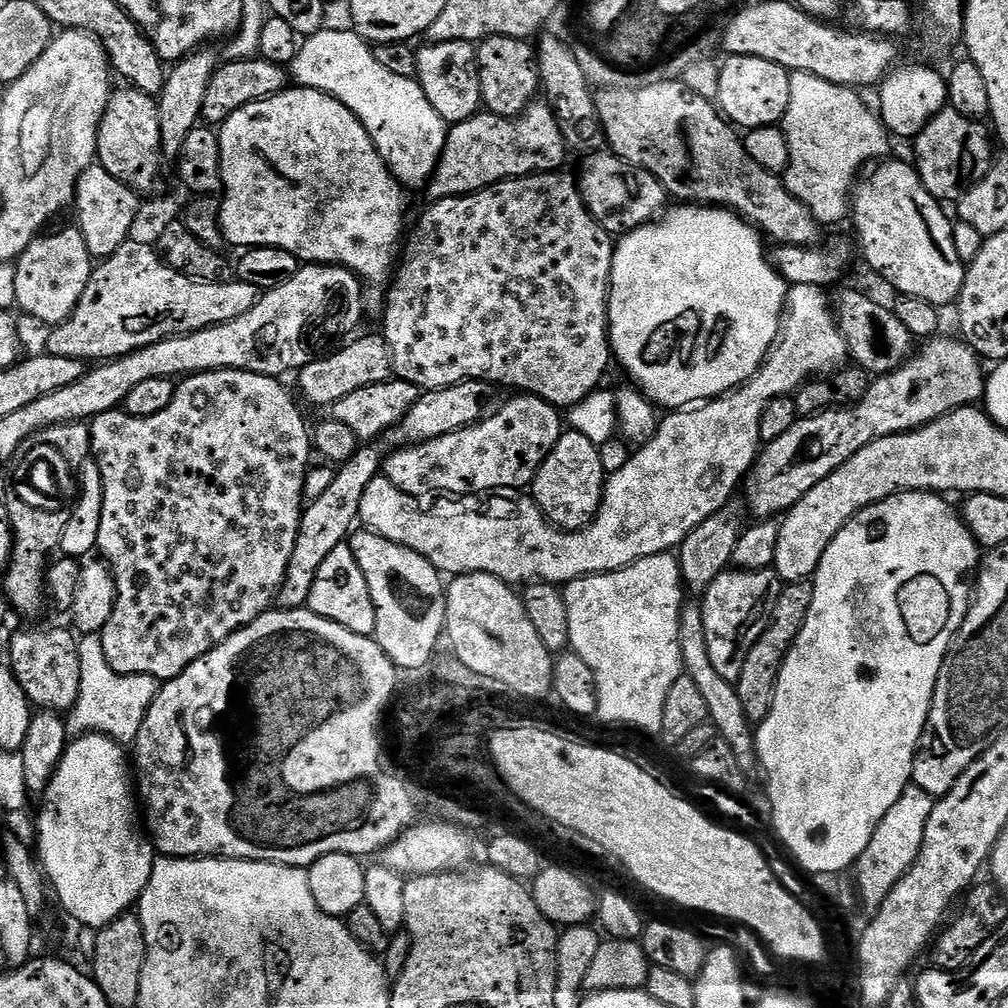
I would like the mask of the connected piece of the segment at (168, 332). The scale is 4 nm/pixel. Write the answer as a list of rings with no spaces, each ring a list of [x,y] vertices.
[[[136,238],[129,239],[114,255],[97,263],[92,269],[84,293],[74,306],[74,310],[61,324],[55,325],[48,336],[47,355],[74,358],[85,362],[107,362],[121,356],[129,356],[142,348],[149,348],[169,336],[186,336],[215,324],[225,324],[238,314],[246,314],[256,305],[258,289],[245,280],[233,278],[223,284],[208,284],[204,280],[191,280],[174,270],[165,260],[160,259],[159,251],[148,244],[139,244]]]

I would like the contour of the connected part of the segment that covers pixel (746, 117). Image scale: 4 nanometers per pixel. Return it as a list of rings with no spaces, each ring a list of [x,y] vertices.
[[[750,55],[724,58],[719,67],[717,105],[721,113],[735,126],[744,130],[777,125],[789,108],[791,73],[777,63]]]

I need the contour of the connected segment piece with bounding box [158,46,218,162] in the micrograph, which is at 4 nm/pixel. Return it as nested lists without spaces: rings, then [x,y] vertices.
[[[204,46],[195,52],[189,52],[184,59],[175,61],[165,75],[164,88],[158,97],[160,150],[165,161],[175,161],[180,155],[182,142],[186,142],[186,134],[197,128],[202,116],[206,86],[212,75],[216,73],[217,67],[218,52],[215,52],[212,46]]]

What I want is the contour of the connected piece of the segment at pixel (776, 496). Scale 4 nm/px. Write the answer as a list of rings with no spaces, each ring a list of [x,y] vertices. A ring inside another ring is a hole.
[[[937,334],[925,339],[921,343],[924,345],[920,349],[917,347],[899,368],[884,375],[877,375],[869,383],[866,394],[857,404],[832,406],[812,414],[817,416],[812,416],[809,420],[798,418],[794,426],[790,426],[790,430],[782,434],[782,438],[764,444],[762,451],[757,455],[756,463],[753,464],[742,484],[744,500],[748,503],[749,510],[753,512],[753,517],[776,518],[787,513],[788,509],[793,508],[806,493],[814,490],[818,482],[834,474],[838,466],[854,458],[858,450],[870,446],[870,442],[878,438],[886,438],[899,432],[911,432],[913,428],[920,428],[931,420],[942,418],[948,412],[979,405],[984,398],[986,383],[986,368],[984,372],[983,366],[980,365],[983,364],[981,357],[977,356],[974,349],[964,343],[963,339],[955,335],[954,337],[944,335]]]

